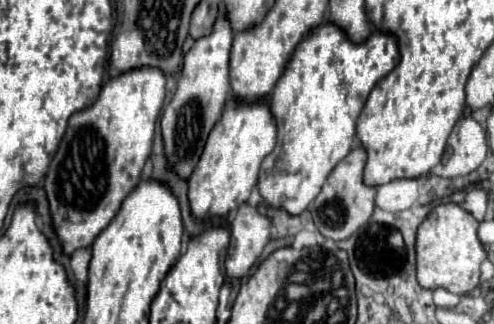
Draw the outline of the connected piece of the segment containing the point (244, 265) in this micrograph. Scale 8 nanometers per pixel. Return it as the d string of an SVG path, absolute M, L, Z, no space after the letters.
M243 203L231 221L231 241L225 259L227 279L241 279L249 273L269 241L271 223L255 207Z

